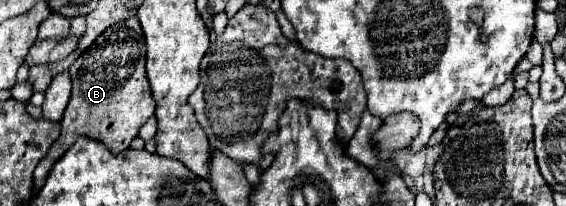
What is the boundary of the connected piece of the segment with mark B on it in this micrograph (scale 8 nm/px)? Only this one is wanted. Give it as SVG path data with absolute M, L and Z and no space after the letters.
M137 16L121 20L107 28L69 68L73 92L61 120L61 136L49 148L47 156L37 164L33 188L39 190L53 164L75 144L79 136L93 136L105 142L113 154L123 152L139 134L139 128L155 112L155 98L145 76L145 36Z

